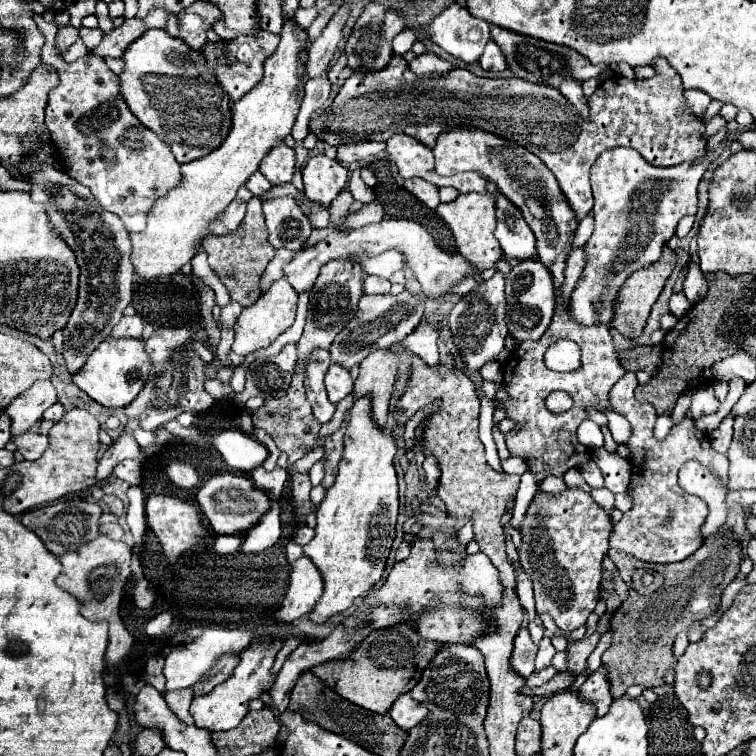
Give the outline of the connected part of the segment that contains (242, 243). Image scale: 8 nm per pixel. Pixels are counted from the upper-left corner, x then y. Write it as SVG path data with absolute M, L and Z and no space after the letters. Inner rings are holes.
M253 197L247 203L245 219L241 221L241 225L235 233L223 235L223 237L213 237L213 239L207 237L203 243L203 249L209 255L207 261L209 261L211 269L217 275L221 275L221 281L229 289L231 301L237 301L243 307L253 305L259 299L259 279L261 279L267 263L275 255L275 249L271 247L271 243L267 239L267 227L265 227L265 219L261 213L261 199Z

